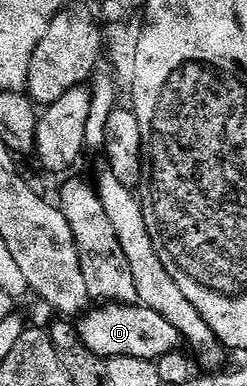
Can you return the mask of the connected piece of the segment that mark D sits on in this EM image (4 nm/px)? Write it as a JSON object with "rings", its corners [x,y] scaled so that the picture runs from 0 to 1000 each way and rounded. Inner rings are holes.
{"rings":[[[393,788],[324,816],[308,837],[320,870],[385,922],[429,933],[466,922],[547,922],[563,933],[632,938],[640,927],[676,922],[696,907],[733,907],[741,878],[725,850],[704,850],[672,824],[644,819],[644,808],[611,808],[611,798],[543,788],[530,793],[478,793],[470,788]]]}

